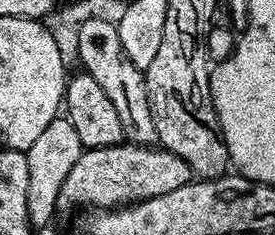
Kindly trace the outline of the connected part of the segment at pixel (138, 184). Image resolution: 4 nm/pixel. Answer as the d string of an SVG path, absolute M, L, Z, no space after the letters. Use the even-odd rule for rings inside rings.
M125 143L101 149L85 149L78 163L74 163L70 175L66 175L62 191L58 191L56 207L64 211L85 205L91 211L107 211L166 195L166 191L187 185L193 177L188 164L163 147Z

